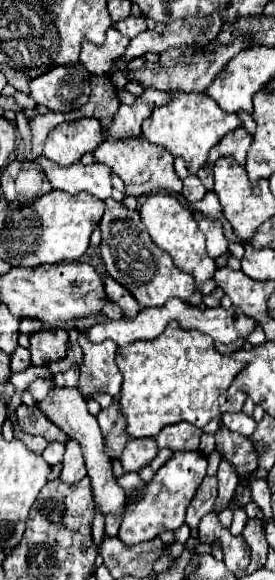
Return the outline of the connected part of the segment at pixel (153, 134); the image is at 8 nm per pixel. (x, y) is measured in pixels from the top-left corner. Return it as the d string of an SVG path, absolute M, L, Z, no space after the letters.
M171 92L171 102L165 106L157 106L153 114L143 122L143 138L147 138L153 144L163 146L173 156L181 156L187 164L187 170L191 174L197 174L197 170L207 162L209 150L229 132L241 126L241 120L237 114L223 112L215 100L211 100L207 94L185 94L185 92Z

